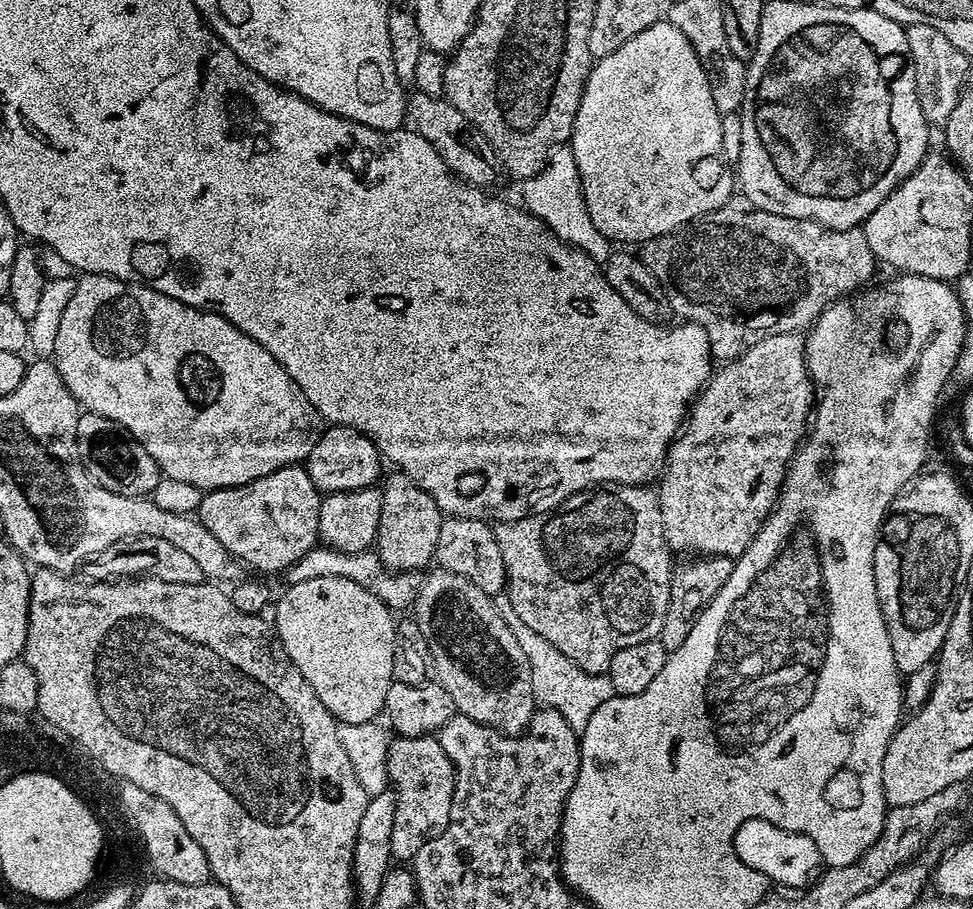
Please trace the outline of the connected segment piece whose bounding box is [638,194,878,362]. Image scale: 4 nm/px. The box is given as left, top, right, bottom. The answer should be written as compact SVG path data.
M734 194L726 203L718 206L718 210L702 214L690 224L684 224L681 228L675 228L674 231L656 236L652 240L643 241L638 255L640 261L654 274L654 278L658 278L658 282L662 282L662 290L666 290L666 298L670 302L673 313L681 321L697 324L702 326L702 330L706 330L713 357L720 362L736 360L746 350L750 350L750 346L754 346L767 336L773 336L779 332L800 332L811 329L817 318L820 317L820 313L825 312L837 300L847 297L849 294L859 293L865 286L871 285L873 283L872 275L875 274L876 268L878 269L877 258L870 250L870 242L866 242L863 227L827 228L816 220L786 218L782 214L770 214L766 210L753 206L750 198L746 198L743 194Z

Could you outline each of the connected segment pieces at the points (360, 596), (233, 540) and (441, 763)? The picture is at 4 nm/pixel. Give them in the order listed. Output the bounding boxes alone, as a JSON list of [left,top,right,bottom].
[[274,578,397,724],[198,467,321,574],[388,735,456,862]]

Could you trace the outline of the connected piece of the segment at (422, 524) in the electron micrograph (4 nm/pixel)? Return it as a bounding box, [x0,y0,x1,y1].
[374,471,442,573]

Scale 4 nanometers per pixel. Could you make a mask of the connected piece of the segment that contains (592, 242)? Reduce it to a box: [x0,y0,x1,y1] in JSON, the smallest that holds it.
[522,147,614,262]

